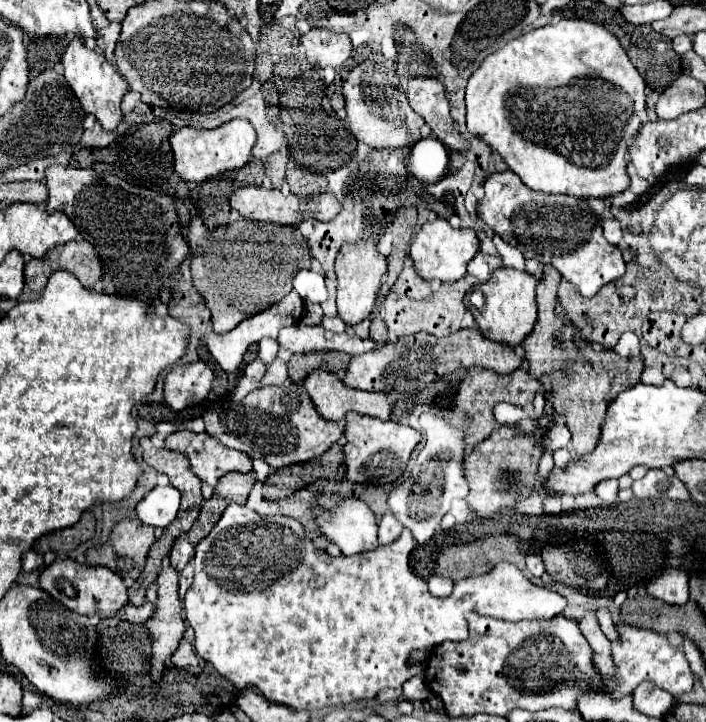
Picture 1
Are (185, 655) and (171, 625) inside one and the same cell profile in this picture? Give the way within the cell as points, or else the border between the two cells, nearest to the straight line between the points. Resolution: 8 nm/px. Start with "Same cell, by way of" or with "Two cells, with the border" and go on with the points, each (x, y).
Two cells, with the border (170, 664), (171, 657), (175, 654), (175, 651), (177, 650), (177, 647), (179, 646), (179, 643), (181, 642), (183, 635), (185, 634), (186, 627)

